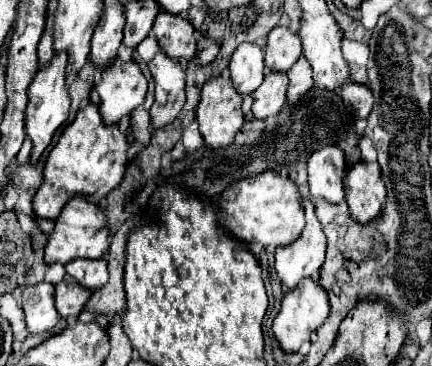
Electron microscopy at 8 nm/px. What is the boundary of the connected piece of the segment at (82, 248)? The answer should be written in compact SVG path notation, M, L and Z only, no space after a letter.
M73 198L65 204L61 216L55 220L55 230L49 236L45 246L45 262L47 264L69 264L75 258L101 258L109 250L109 228L105 212L85 202L83 198Z

